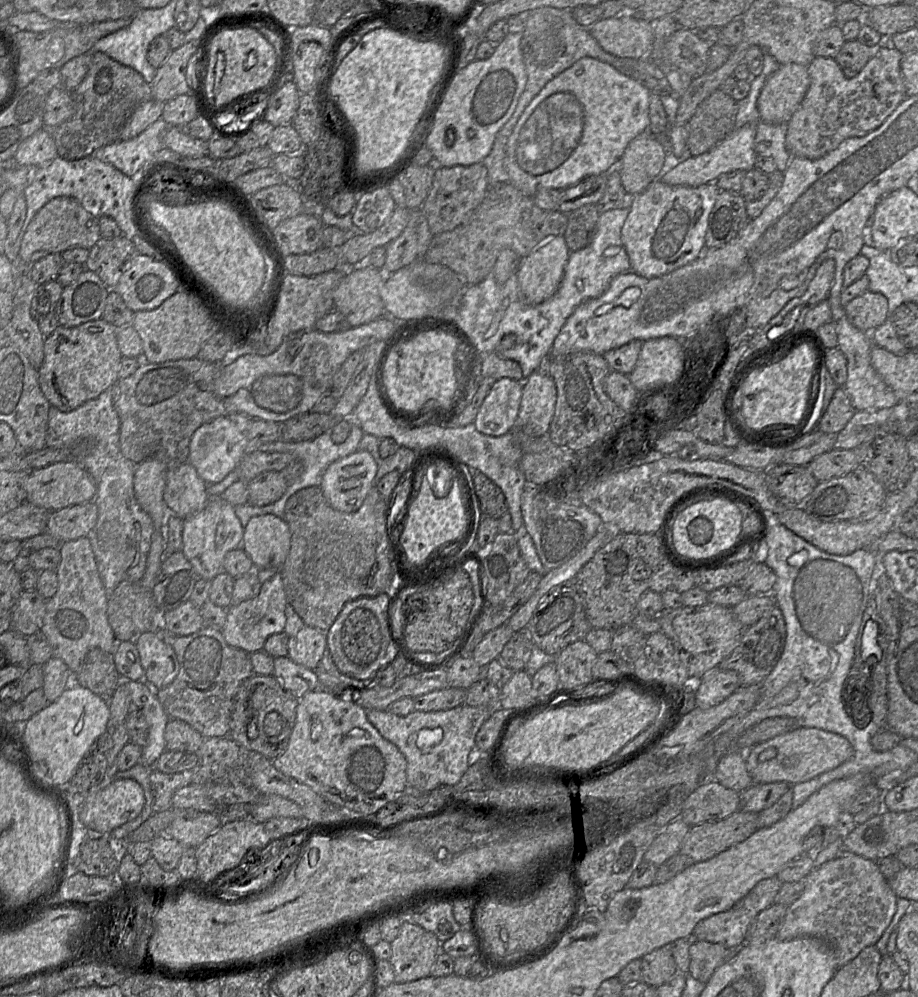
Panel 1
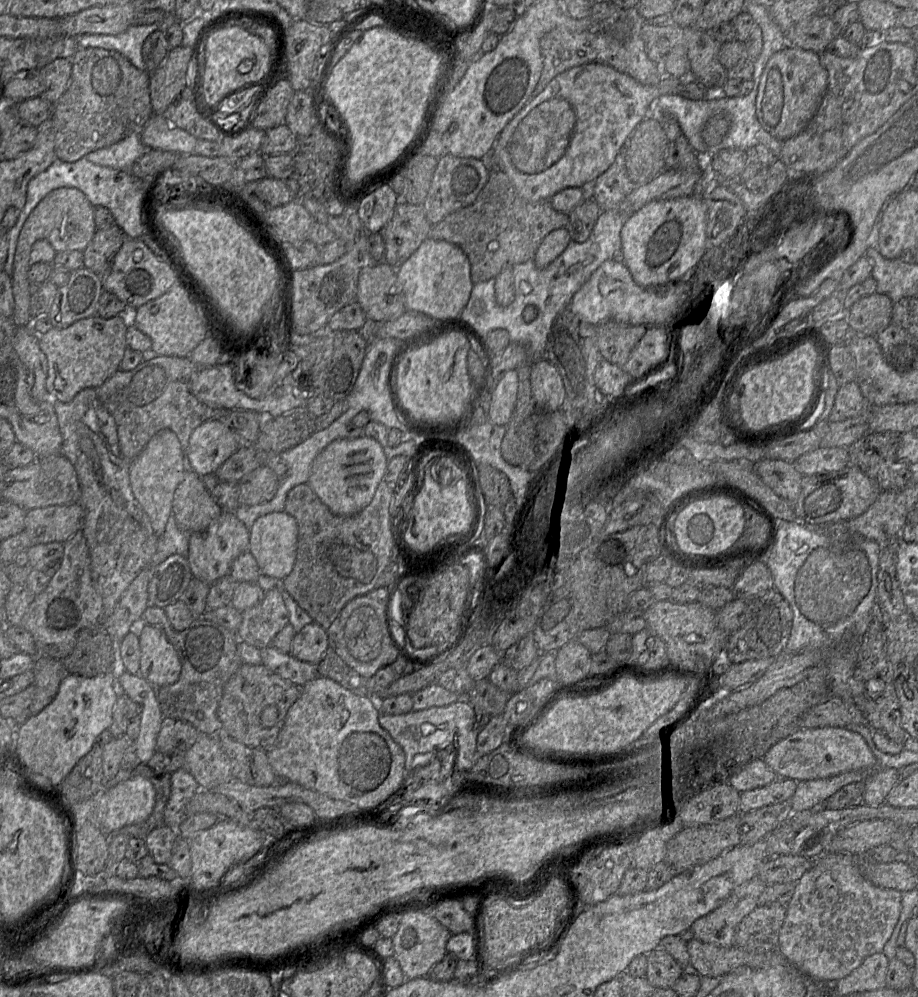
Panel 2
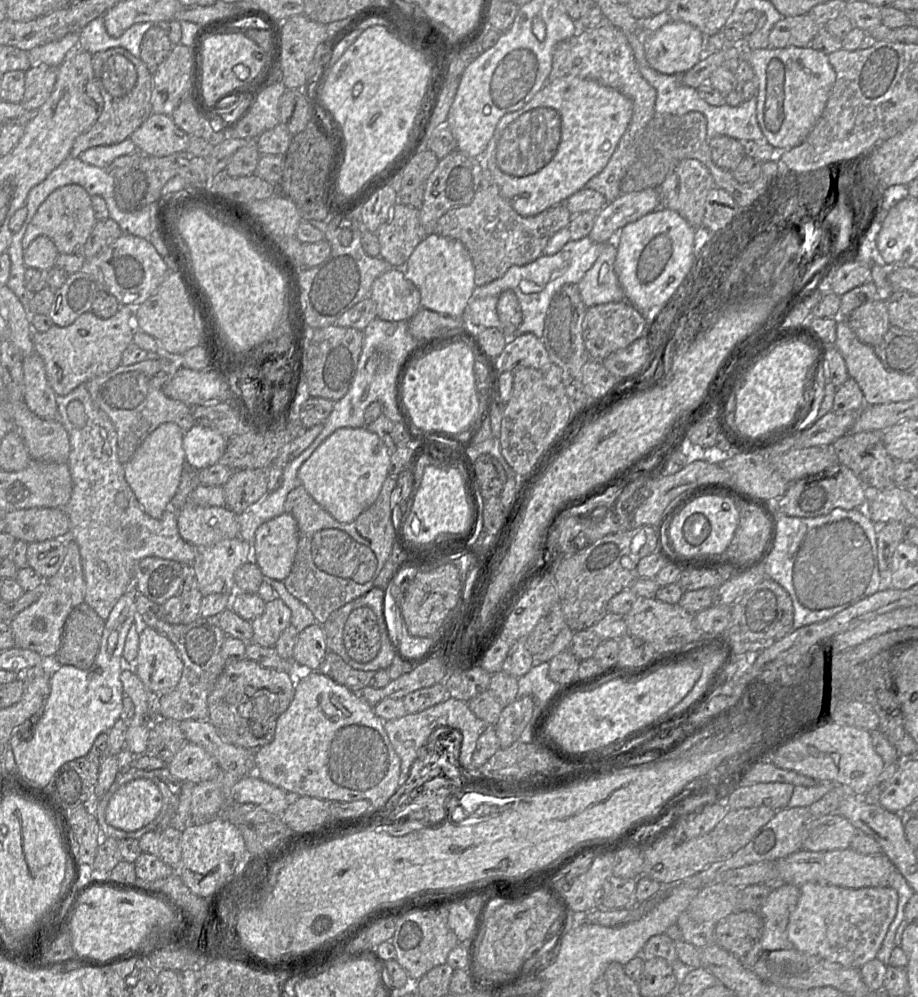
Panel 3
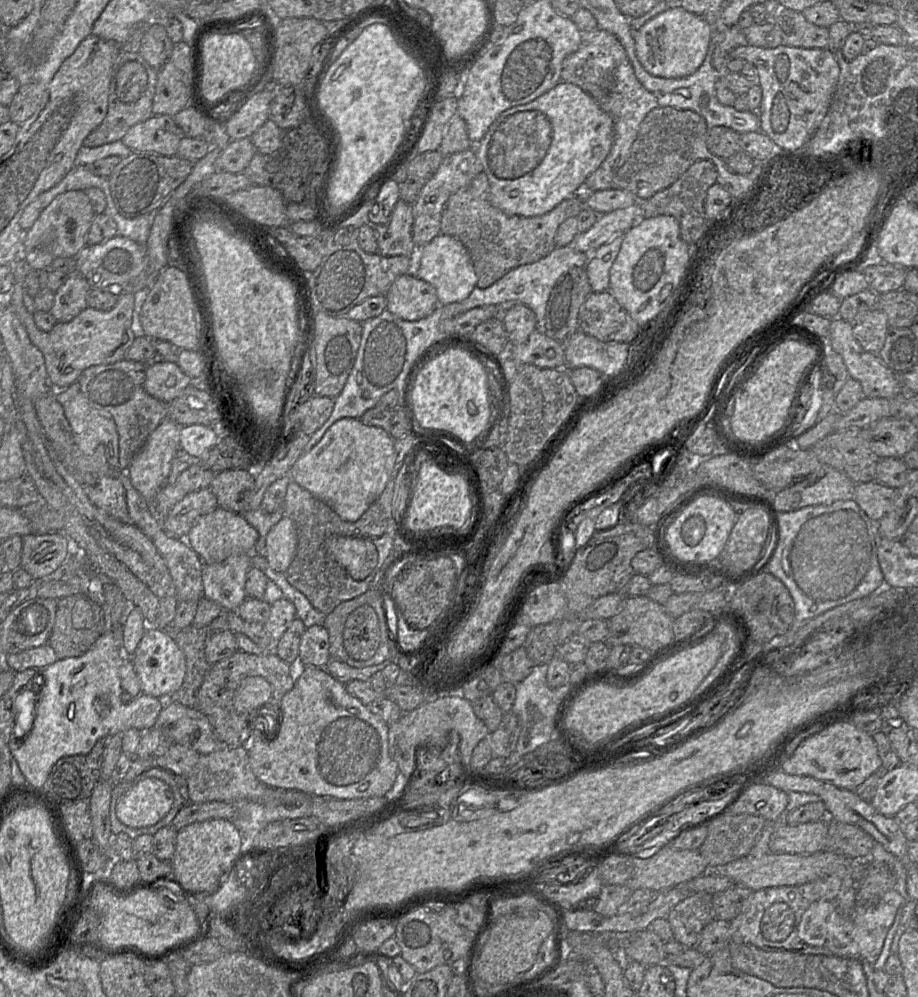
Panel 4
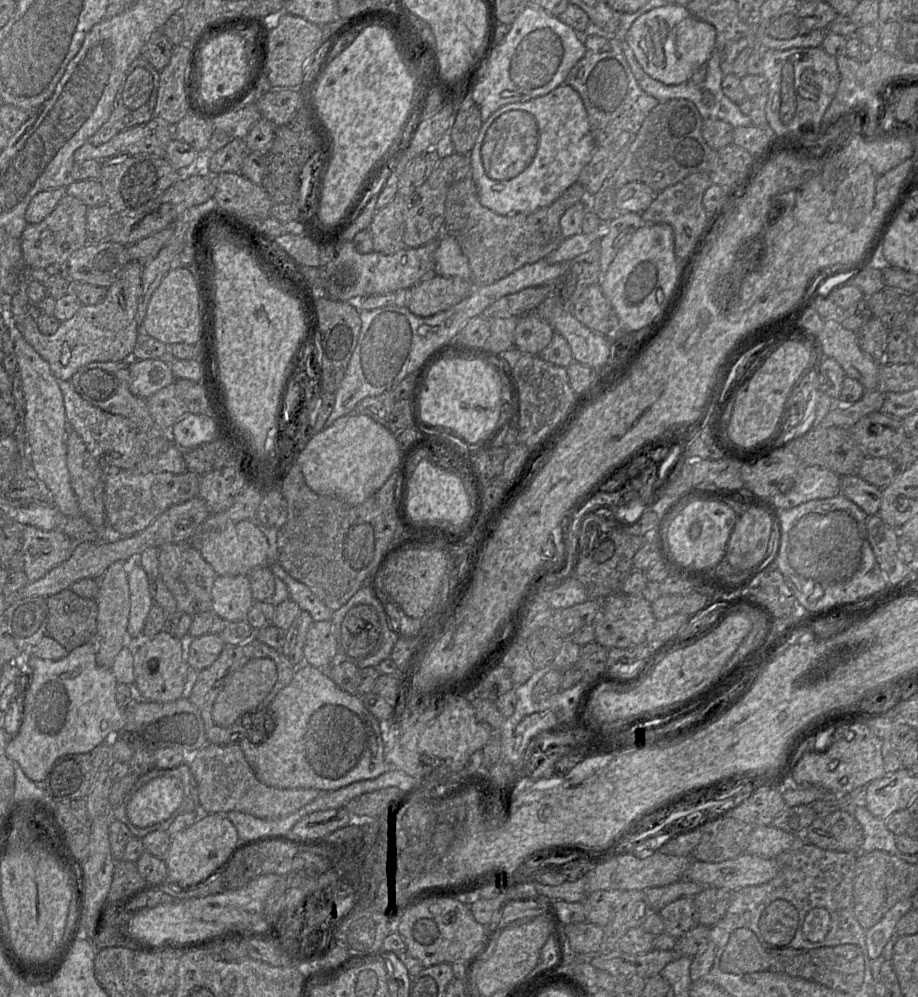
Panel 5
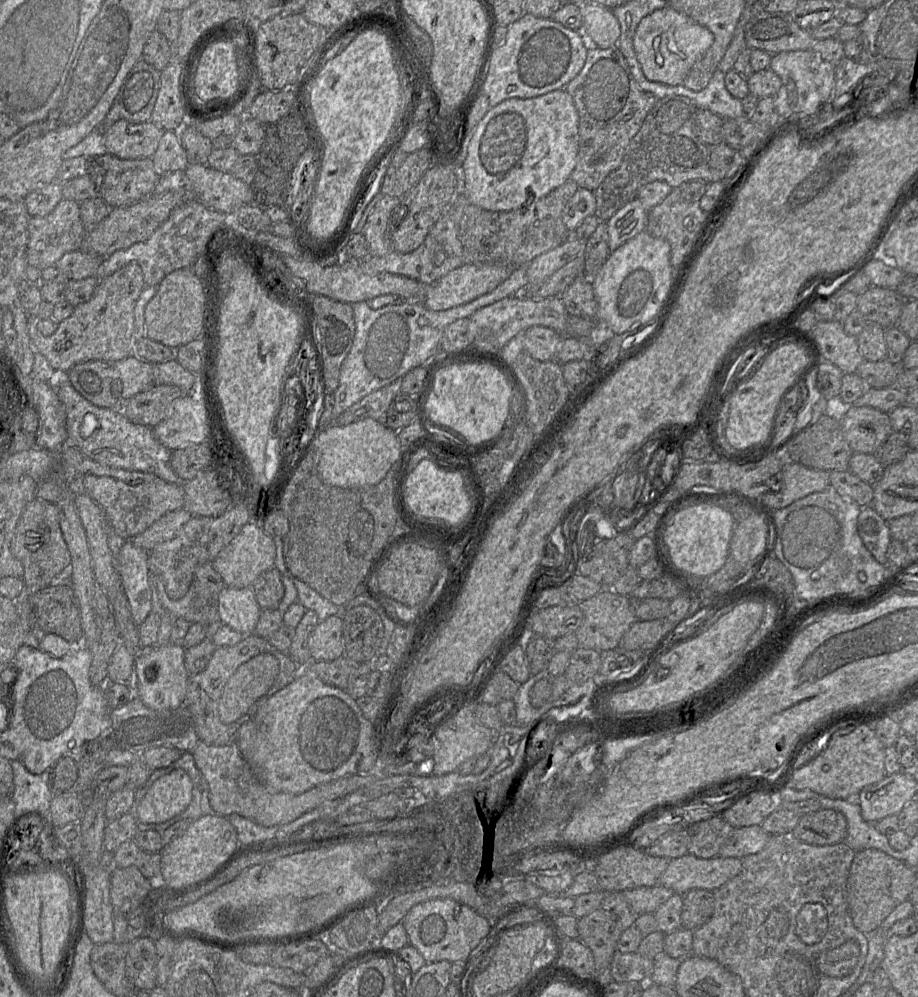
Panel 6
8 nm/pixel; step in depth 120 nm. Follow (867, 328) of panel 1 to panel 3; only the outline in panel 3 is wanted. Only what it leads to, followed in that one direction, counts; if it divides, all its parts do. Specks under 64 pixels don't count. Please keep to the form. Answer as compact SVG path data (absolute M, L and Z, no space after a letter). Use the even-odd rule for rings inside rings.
M875 298L863 303L851 312L847 322L860 341L875 347L890 327L886 301Z

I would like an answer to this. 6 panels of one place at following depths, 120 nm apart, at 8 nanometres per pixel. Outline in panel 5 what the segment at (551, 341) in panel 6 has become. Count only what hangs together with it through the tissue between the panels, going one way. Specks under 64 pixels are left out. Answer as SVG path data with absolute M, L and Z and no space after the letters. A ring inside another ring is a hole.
M534 312L518 319L514 333L514 347L521 354L539 355L551 342L554 330L548 322Z

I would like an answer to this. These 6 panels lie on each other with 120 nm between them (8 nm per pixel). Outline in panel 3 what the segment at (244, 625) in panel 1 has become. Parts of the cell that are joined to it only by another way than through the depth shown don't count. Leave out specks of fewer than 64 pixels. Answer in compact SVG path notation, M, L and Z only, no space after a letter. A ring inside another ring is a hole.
M279 598L265 605L262 615L251 621L251 642L262 647L274 647L281 633L290 625L291 610Z

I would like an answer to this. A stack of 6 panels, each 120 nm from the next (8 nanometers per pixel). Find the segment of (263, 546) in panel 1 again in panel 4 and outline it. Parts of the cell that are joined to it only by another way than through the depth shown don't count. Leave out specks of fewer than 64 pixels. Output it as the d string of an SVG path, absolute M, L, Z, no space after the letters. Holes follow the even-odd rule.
M284 516L266 536L265 558L273 570L285 573L295 556L296 547L295 524Z

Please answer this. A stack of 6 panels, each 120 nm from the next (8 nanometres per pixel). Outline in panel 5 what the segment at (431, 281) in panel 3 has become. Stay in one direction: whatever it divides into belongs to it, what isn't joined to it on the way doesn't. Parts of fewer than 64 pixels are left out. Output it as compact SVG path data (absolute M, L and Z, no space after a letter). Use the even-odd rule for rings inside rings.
M440 235L435 251L435 273L441 276L472 279L467 258L461 252L458 243L449 235Z

